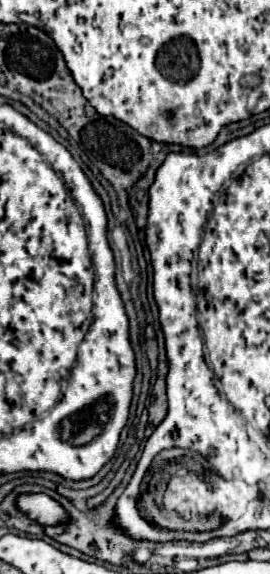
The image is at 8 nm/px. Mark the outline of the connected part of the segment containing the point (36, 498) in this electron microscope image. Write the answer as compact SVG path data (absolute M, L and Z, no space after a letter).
M27 494L27 496L19 496L17 506L21 512L25 512L31 520L37 520L39 524L59 524L63 520L67 520L65 510L51 500L45 494Z

